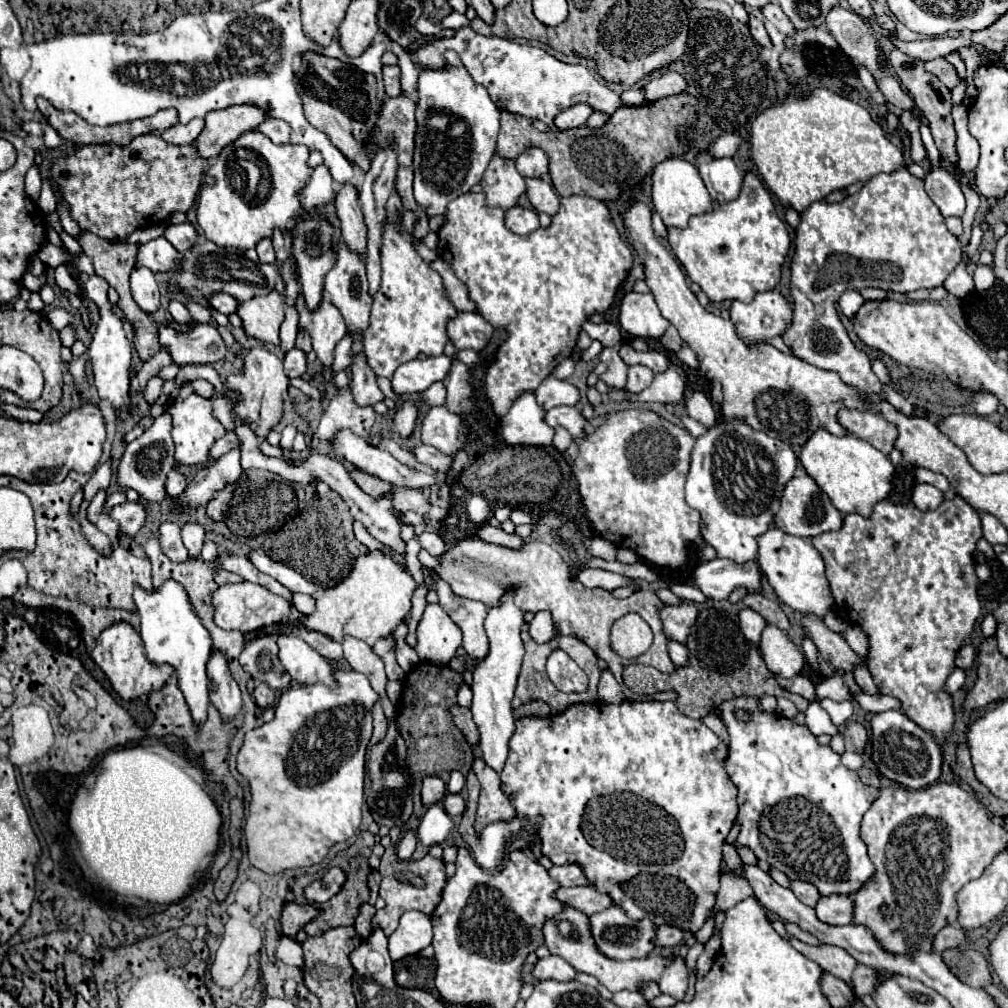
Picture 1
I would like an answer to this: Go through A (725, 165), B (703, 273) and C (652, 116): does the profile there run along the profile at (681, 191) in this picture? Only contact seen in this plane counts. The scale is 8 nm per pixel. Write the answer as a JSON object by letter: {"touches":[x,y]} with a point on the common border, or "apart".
{"A":{"touches":[704,183]},"B":{"touches":[690,217]},"C":{"touches":[660,161]}}

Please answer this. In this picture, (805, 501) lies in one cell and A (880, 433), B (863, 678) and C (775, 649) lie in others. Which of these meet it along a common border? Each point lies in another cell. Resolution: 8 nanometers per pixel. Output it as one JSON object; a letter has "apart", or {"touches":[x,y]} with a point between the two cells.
{"A":"apart","B":"apart","C":"apart"}

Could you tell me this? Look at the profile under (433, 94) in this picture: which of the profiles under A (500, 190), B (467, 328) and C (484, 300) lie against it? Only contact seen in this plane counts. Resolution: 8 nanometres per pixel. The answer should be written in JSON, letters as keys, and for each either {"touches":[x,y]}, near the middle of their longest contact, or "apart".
{"A":{"touches":[486,168]},"B":"apart","C":{"touches":[454,199]}}

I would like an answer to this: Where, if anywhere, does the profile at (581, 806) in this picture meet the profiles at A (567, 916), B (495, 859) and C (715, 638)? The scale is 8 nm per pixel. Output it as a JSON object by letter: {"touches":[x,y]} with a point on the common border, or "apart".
{"A":"apart","B":{"touches":[522,824]},"C":{"touches":[684,713]}}

